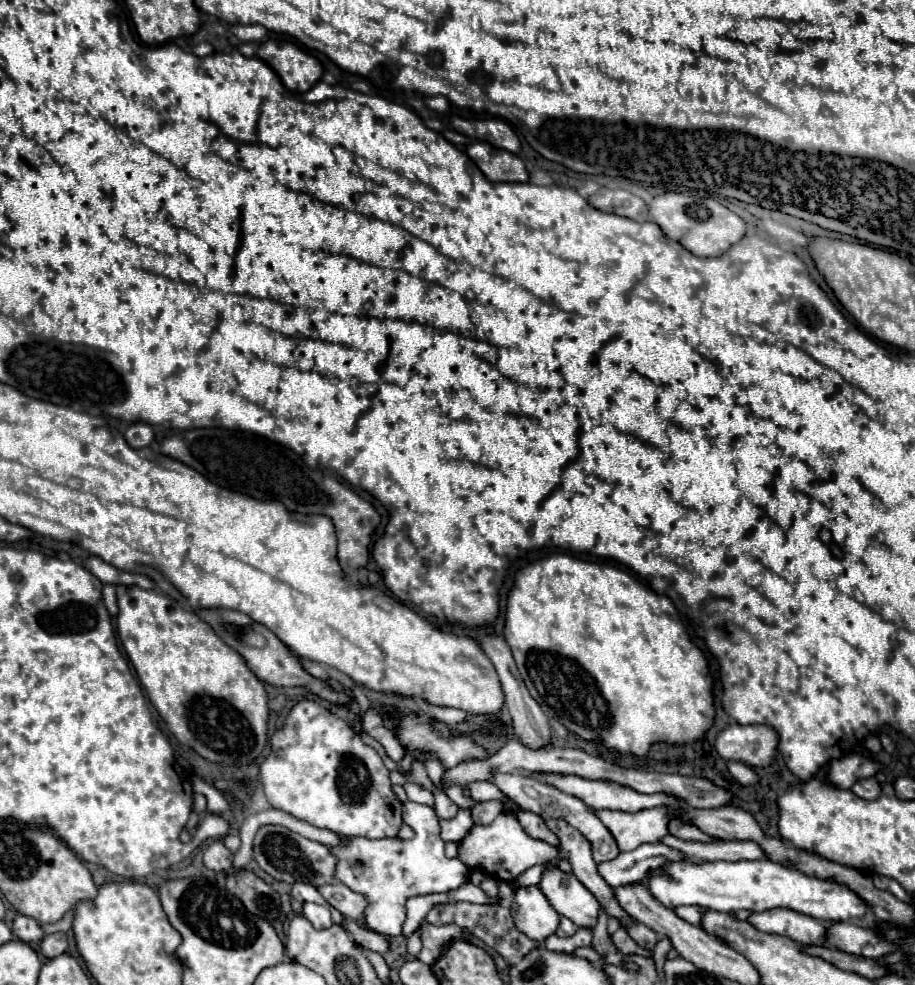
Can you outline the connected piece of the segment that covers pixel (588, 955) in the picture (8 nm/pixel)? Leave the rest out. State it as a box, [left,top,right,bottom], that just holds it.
[571,946,603,968]

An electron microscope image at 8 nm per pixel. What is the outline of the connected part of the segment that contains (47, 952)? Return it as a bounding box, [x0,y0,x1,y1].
[41,932,67,958]

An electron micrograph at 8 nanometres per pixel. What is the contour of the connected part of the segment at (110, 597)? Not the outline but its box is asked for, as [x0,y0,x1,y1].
[103,586,117,616]

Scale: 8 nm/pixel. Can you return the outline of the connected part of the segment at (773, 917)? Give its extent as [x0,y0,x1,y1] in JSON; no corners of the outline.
[749,908,827,946]

